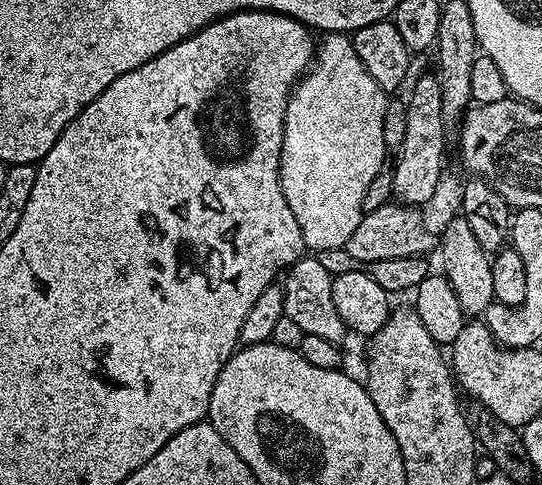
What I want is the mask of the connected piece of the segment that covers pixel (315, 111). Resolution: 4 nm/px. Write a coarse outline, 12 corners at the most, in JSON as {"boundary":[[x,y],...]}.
{"boundary":[[331,33],[287,96],[281,193],[346,248],[384,170],[388,92]]}

